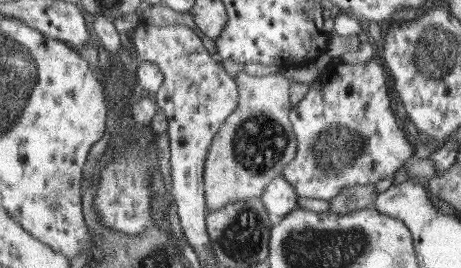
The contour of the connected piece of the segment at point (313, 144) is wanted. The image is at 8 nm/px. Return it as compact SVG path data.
M370 59L363 64L328 62L318 77L310 84L304 98L292 109L290 119L297 135L297 154L285 168L285 179L297 189L299 198L313 198L330 201L345 188L366 186L379 179L391 178L411 155L411 145L405 141L403 131L397 127L389 99L385 91L383 69Z

